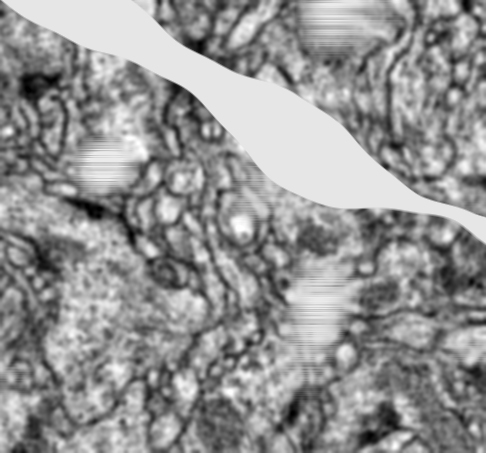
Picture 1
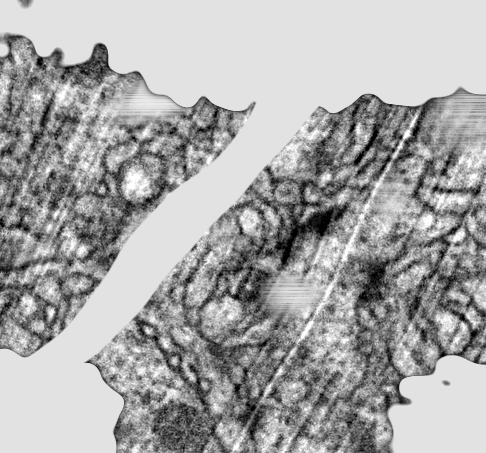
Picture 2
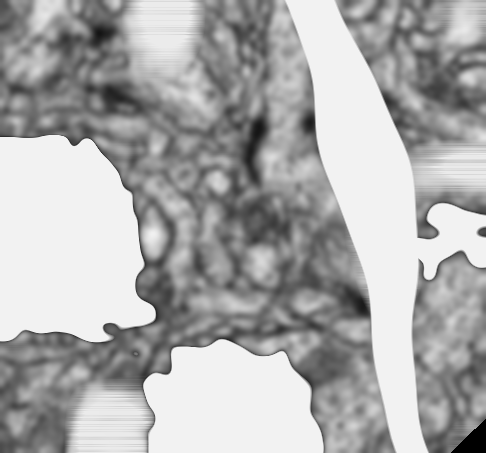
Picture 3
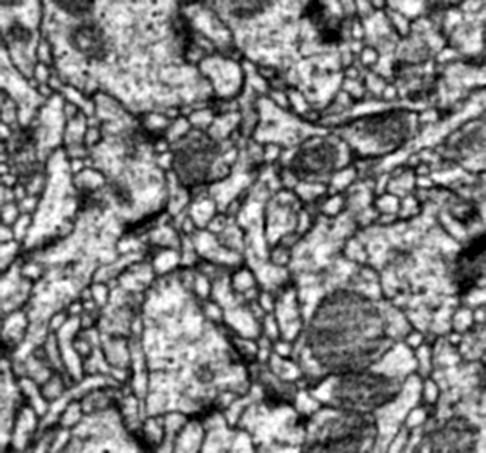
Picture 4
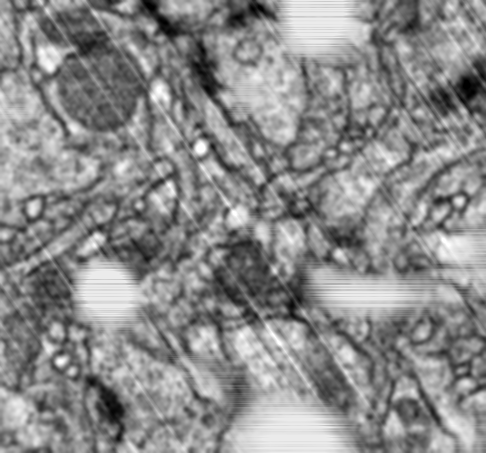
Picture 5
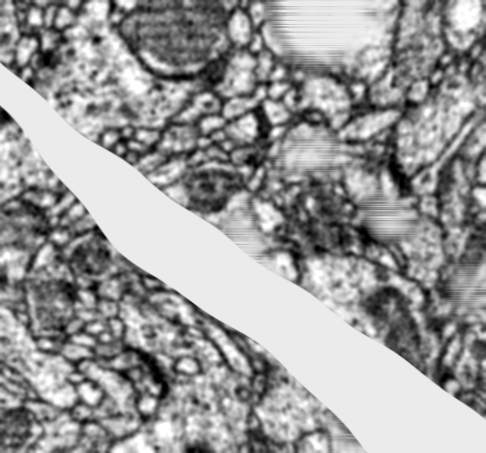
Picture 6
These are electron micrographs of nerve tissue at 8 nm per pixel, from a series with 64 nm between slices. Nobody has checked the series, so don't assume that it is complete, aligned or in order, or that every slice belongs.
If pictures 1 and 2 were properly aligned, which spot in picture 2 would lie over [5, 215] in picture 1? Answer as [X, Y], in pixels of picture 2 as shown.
[411, 233]

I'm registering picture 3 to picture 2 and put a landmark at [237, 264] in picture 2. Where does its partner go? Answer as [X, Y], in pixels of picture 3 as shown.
[229, 219]

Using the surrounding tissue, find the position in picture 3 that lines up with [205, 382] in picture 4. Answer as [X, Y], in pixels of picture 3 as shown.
[117, 53]

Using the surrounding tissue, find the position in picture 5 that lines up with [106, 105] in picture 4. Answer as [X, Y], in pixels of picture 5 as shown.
[326, 329]

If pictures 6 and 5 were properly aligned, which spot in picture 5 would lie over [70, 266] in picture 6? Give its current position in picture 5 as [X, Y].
[38, 293]

